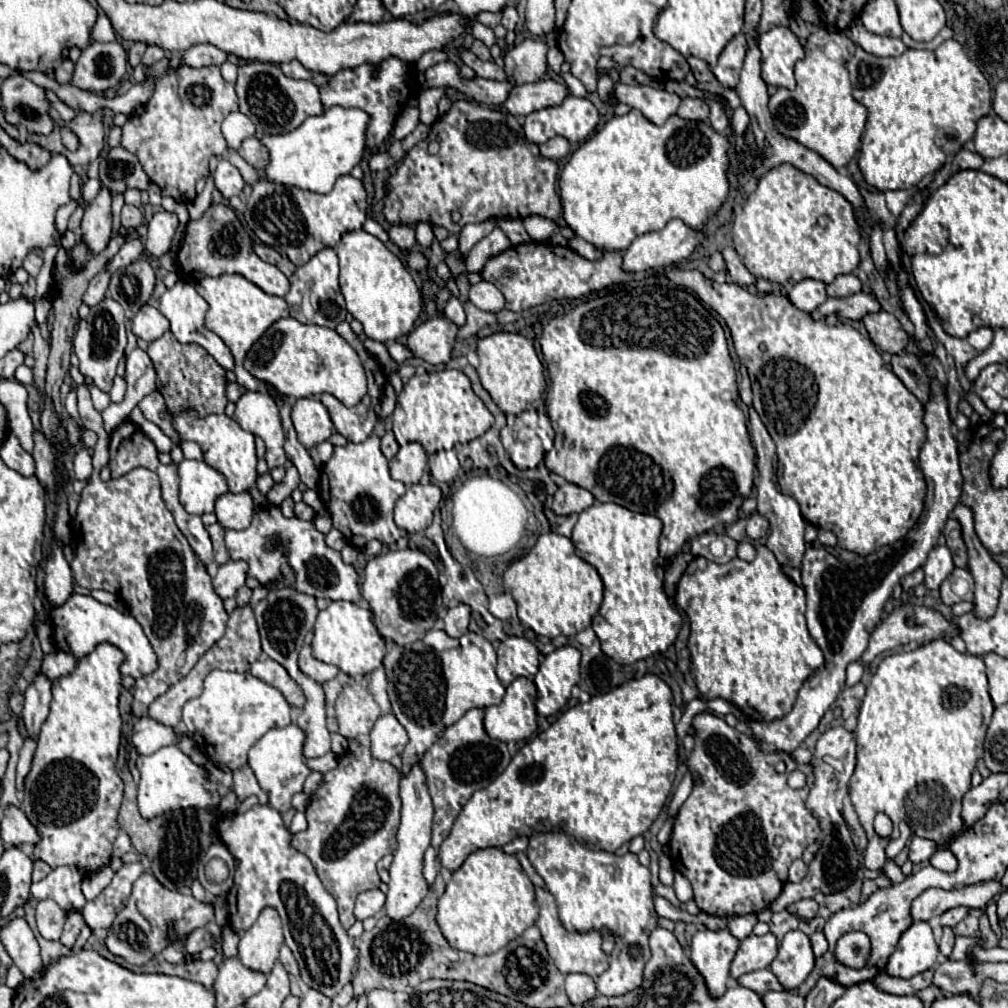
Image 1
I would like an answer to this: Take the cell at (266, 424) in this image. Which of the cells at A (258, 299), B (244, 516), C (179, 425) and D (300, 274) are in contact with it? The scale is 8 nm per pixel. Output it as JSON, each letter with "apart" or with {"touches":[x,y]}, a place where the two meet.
{"A":{"touches":[259,391]},"B":"apart","C":{"touches":[243,428]},"D":"apart"}

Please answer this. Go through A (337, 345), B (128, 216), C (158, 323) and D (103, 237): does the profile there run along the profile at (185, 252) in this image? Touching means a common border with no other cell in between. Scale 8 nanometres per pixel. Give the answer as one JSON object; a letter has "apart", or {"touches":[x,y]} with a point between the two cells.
{"A":"apart","B":"apart","C":"apart","D":"apart"}

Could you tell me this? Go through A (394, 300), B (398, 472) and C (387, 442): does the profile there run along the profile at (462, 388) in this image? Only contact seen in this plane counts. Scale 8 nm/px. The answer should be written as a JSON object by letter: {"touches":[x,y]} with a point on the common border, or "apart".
{"A":"apart","B":{"touches":[417,443]},"C":{"touches":[392,432]}}

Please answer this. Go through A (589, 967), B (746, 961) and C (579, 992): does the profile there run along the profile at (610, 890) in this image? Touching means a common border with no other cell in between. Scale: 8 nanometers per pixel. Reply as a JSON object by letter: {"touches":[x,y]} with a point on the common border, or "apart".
{"A":{"touches":[560,919]},"B":"apart","C":{"touches":[595,986]}}

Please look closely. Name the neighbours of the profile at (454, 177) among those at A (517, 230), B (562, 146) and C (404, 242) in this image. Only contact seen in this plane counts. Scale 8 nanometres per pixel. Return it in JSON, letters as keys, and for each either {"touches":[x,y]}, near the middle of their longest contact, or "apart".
{"A":{"touches":[509,217]},"B":{"touches":[547,156]},"C":{"touches":[403,224]}}

